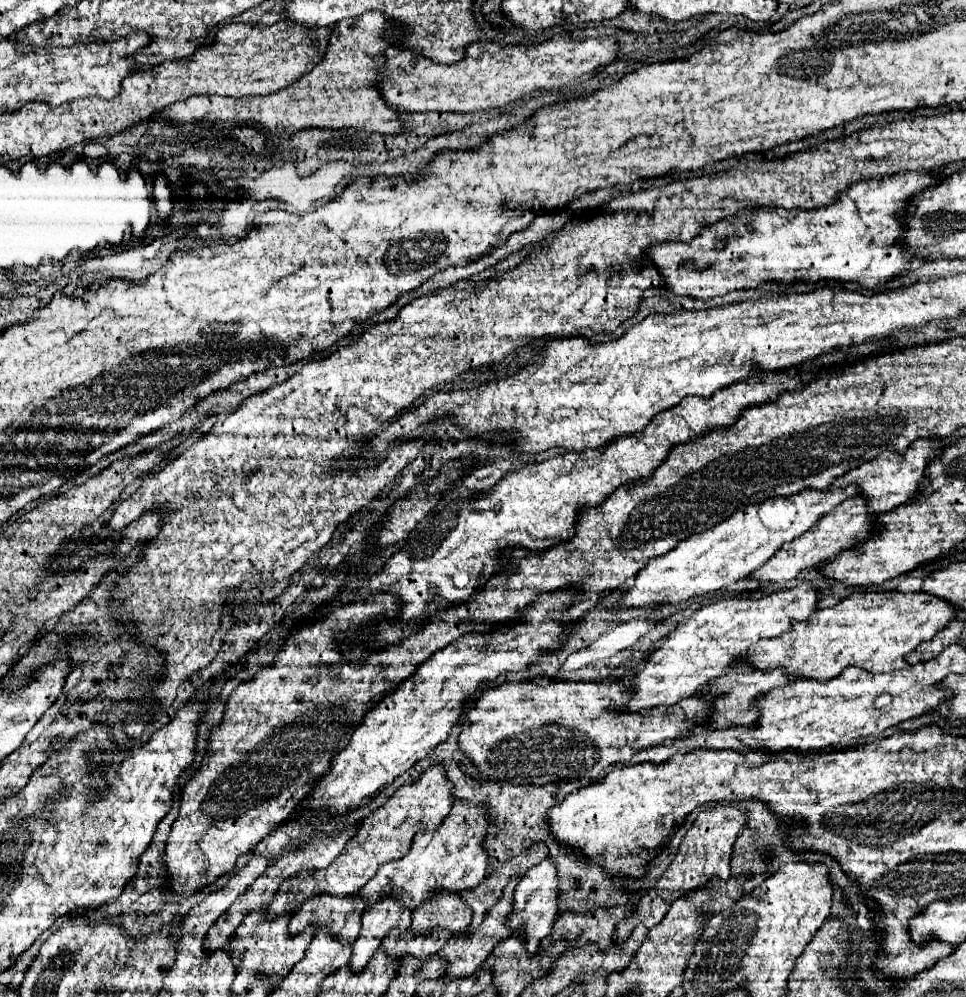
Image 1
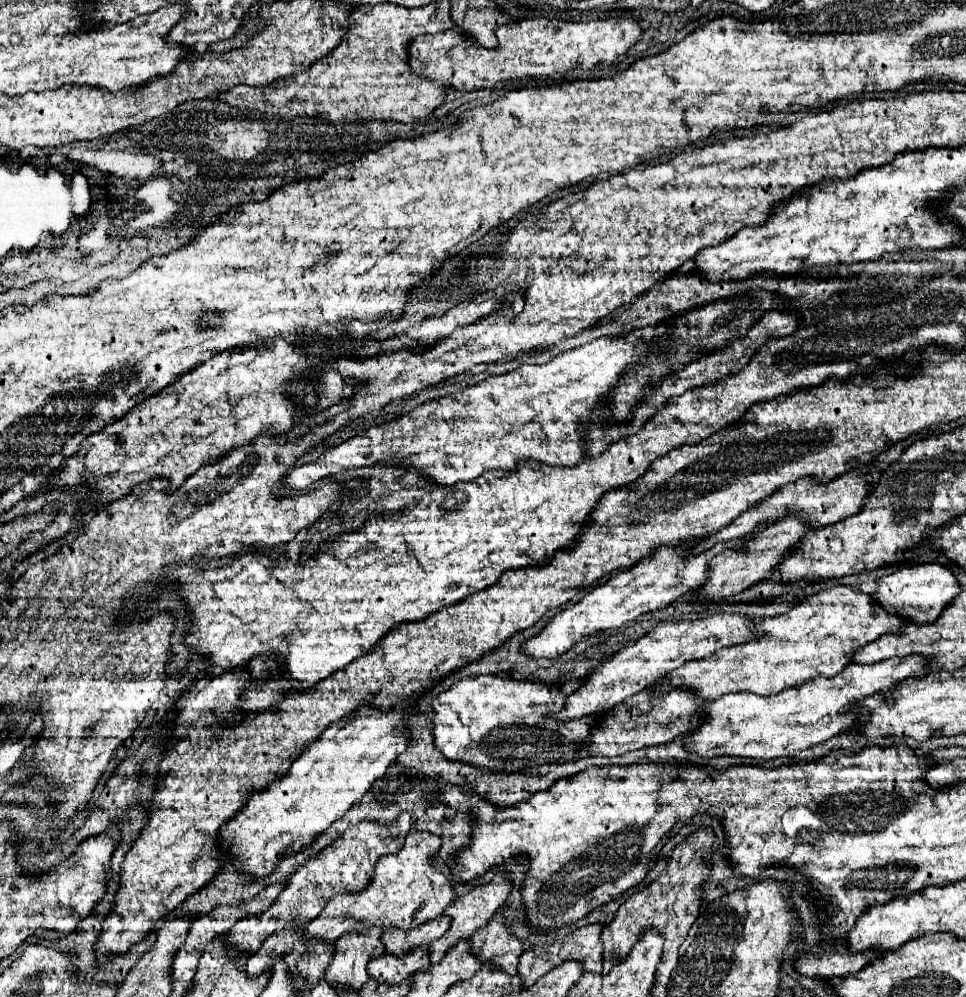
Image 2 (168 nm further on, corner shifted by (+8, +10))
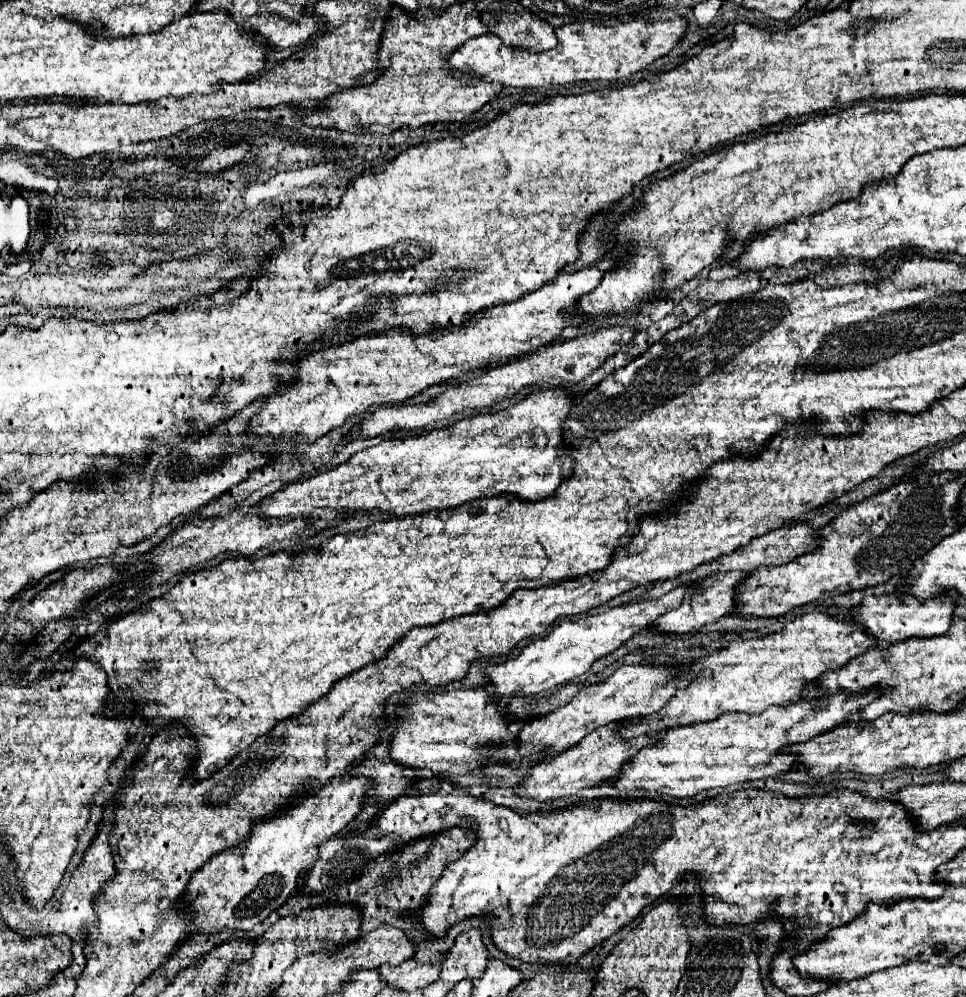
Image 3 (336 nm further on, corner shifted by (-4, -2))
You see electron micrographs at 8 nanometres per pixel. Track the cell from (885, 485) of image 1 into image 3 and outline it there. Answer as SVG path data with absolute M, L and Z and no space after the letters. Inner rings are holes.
M796 524L796 526L782 526L782 528L776 528L776 530L770 530L766 532L764 536L760 538L752 538L748 542L748 546L740 546L736 548L732 554L724 556L724 558L716 558L716 562L708 562L708 564L700 564L696 566L694 570L690 572L684 572L684 574L678 574L676 578L672 580L664 580L656 586L652 586L644 598L652 600L652 598L662 598L664 594L668 594L670 590L674 590L676 586L682 586L682 584L690 584L690 582L696 582L696 580L702 580L710 574L718 574L718 572L732 572L732 570L740 570L740 572L754 572L756 568L760 566L780 566L780 564L788 564L792 562L794 558L798 558L800 554L806 554L810 550L814 550L814 544L818 542L816 538L816 530L810 526L810 524Z

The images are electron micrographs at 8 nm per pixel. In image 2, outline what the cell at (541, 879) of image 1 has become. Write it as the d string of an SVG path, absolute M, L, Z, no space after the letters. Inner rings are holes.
M494 916L488 926L472 934L472 952L484 962L490 960L498 964L508 974L518 972L518 958L522 954L524 942L512 934L506 916Z

